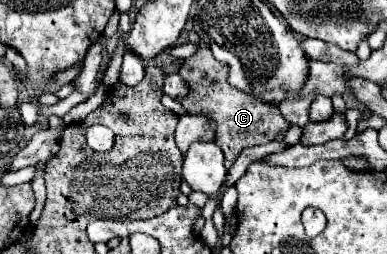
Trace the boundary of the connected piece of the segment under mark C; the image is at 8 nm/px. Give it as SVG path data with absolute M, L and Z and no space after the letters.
M202 47L198 53L188 57L178 69L178 73L190 85L190 93L182 101L184 109L188 113L204 113L216 121L214 141L222 147L226 169L232 167L242 149L250 145L264 145L272 141L278 133L286 133L286 129L290 127L290 121L282 117L276 105L254 99L254 95L238 91L236 87L226 83L226 67L212 57L212 51L208 47Z

